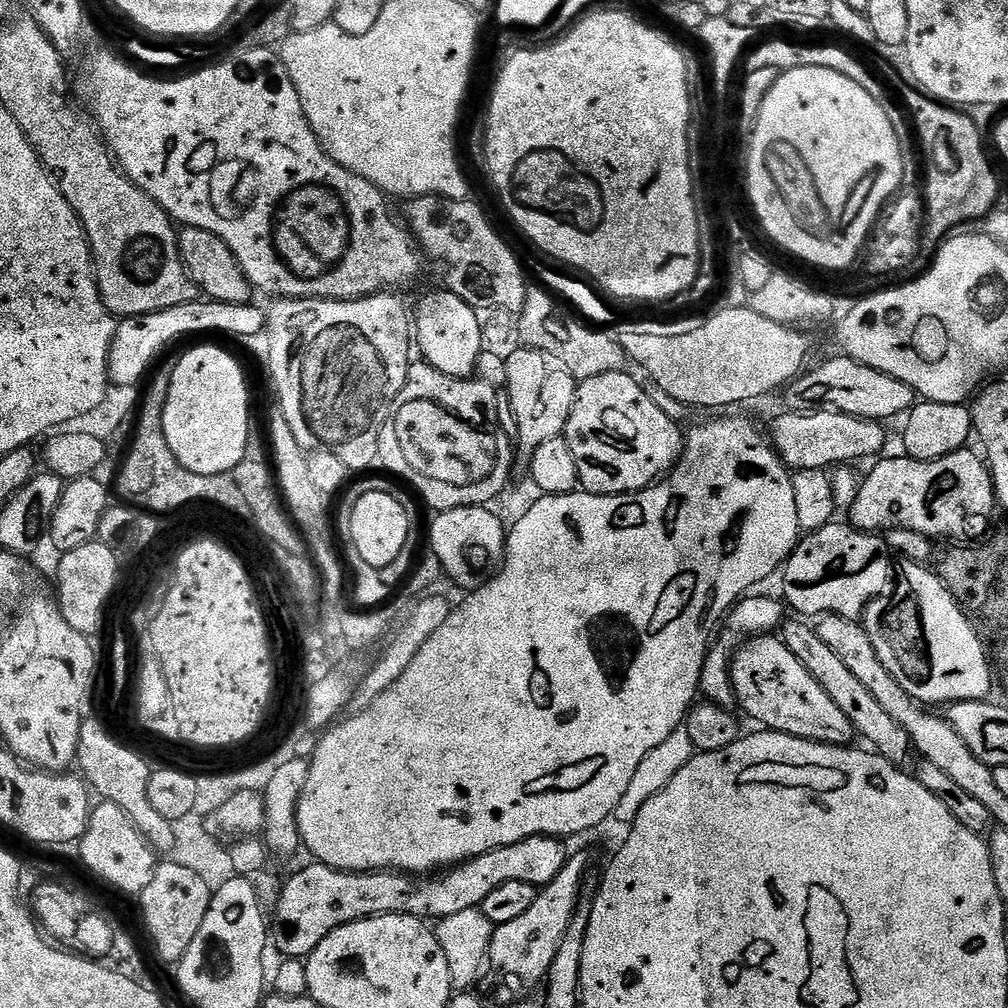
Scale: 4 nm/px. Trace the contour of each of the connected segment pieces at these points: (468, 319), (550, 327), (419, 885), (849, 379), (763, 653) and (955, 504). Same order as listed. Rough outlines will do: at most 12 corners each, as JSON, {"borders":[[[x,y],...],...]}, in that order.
{"borders":[[[446,288],[414,306],[423,361],[471,379],[483,350],[476,309]],[[543,287],[517,317],[523,347],[578,382],[625,372],[619,339],[568,320]],[[531,836],[431,878],[308,862],[270,912],[306,958],[371,916],[442,921],[502,882],[554,882],[565,841]],[[845,354],[783,389],[787,411],[881,422],[912,411],[914,389]],[[779,635],[731,657],[735,703],[767,731],[830,746],[850,719]],[[985,457],[877,459],[852,527],[976,542],[998,508]]]}

